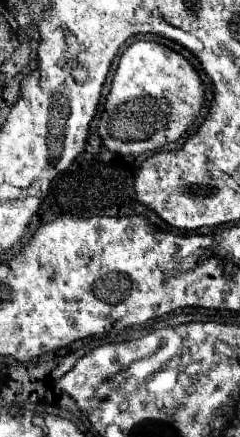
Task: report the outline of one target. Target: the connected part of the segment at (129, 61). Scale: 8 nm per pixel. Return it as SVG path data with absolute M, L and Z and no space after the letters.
M133 42L119 58L99 120L99 136L109 152L121 156L159 150L163 144L175 142L187 132L189 124L201 112L203 94L199 74L181 54L155 42Z

